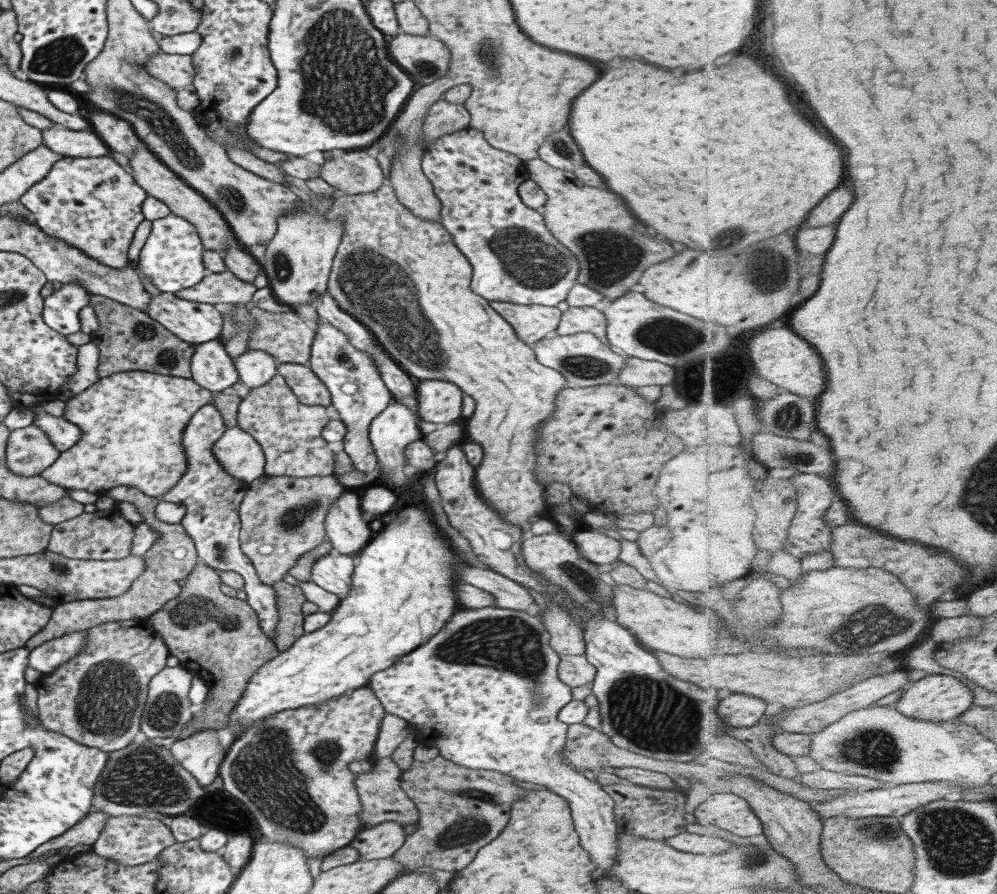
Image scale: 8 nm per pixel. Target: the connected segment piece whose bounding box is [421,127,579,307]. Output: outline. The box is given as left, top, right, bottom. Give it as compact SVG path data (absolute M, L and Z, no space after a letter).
M470 127L464 128L458 132L448 134L438 138L436 142L428 145L422 155L421 167L423 173L430 179L433 186L435 196L441 203L441 223L442 226L452 235L456 248L470 261L473 268L470 288L472 292L482 296L487 301L512 303L521 305L544 305L547 307L556 307L559 302L566 300L570 289L577 283L579 273L579 262L572 254L569 248L560 244L554 235L548 230L545 225L545 220L541 210L534 210L524 205L518 194L518 187L529 178L529 172L523 160L512 153L494 148L484 139L484 135Z

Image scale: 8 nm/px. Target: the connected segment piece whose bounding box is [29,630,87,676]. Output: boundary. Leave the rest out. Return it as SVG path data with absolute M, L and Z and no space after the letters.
M77 630L61 636L47 640L44 644L33 648L29 654L29 666L41 672L43 676L51 673L56 667L68 662L85 645L85 632L87 630Z

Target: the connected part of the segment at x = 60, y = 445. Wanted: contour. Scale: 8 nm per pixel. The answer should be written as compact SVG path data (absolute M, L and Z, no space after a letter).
M32 406L30 409L34 417L33 425L41 428L60 452L72 448L80 440L81 430L77 424L68 422L64 417L52 416L42 406Z

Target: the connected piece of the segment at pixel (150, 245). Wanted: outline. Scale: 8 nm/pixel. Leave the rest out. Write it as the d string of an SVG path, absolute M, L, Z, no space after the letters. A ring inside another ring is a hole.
M170 213L164 218L153 220L151 233L135 265L158 290L175 293L184 288L192 288L208 273L203 263L204 251L197 228L184 217Z

